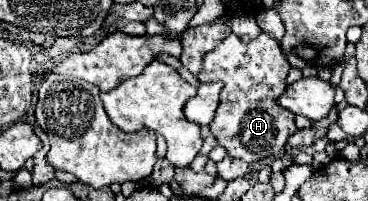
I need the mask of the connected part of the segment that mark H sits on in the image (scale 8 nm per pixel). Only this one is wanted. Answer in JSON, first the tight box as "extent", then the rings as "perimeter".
{"extent":[198,33,296,163],"perimeter":[[[232,33],[204,57],[204,67],[198,75],[198,81],[224,83],[216,117],[208,127],[218,145],[222,145],[230,157],[254,163],[278,155],[284,149],[288,137],[296,131],[296,115],[276,103],[276,97],[280,97],[280,93],[286,89],[288,69],[290,63],[280,51],[280,43],[266,33],[248,43]]]}

